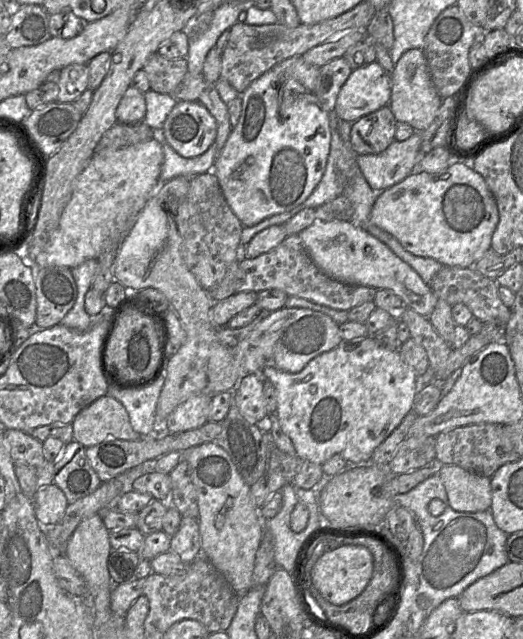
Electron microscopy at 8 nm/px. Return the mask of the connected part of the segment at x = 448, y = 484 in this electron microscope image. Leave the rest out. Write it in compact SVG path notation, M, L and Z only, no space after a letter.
M439 465L437 473L453 510L468 513L490 510L492 502L490 477L457 465Z

